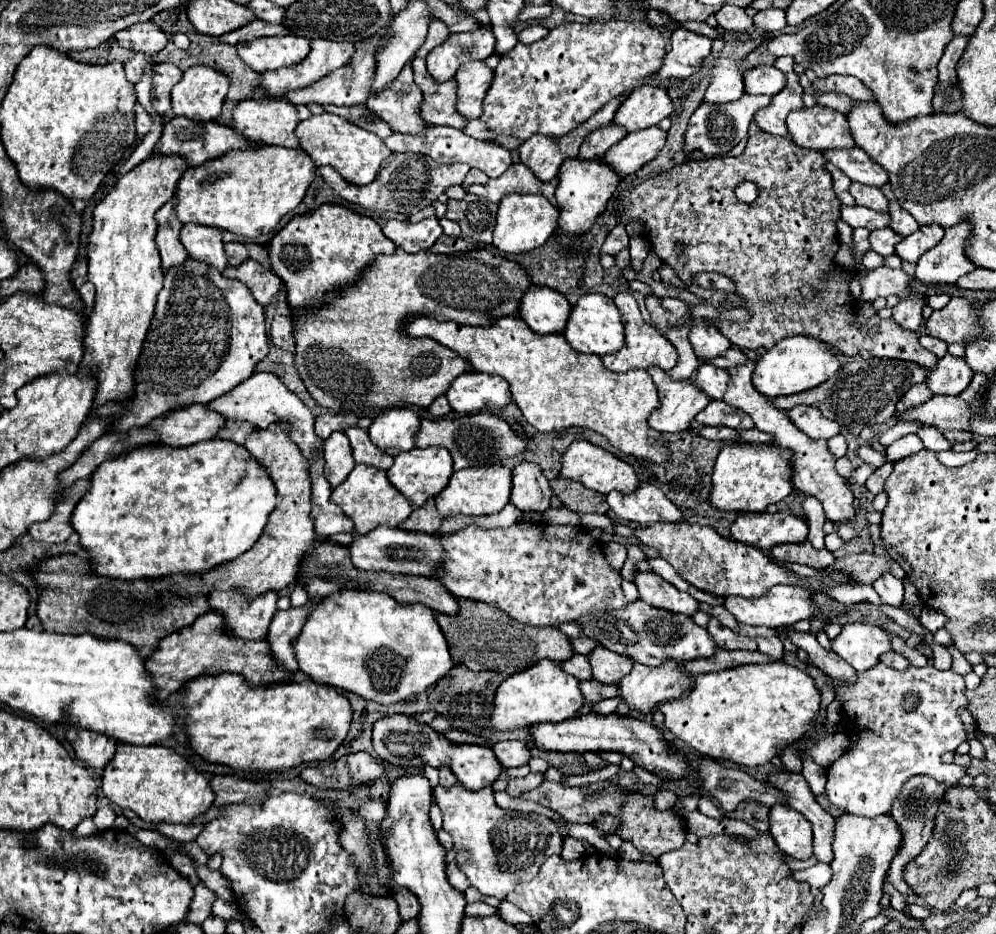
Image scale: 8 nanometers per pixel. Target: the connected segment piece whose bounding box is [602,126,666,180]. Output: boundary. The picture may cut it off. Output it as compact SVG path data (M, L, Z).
M658 126L650 130L638 130L634 134L626 134L616 146L612 146L602 162L610 166L622 180L636 174L642 166L652 162L666 142L666 132Z

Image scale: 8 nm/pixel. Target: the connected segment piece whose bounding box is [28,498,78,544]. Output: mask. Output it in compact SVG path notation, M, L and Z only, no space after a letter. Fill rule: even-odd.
M64 498L56 504L56 510L54 514L46 520L46 522L40 522L40 524L32 524L28 528L28 534L32 536L32 540L38 540L38 542L52 542L52 544L58 544L58 542L66 542L74 530L70 526L70 514L74 510L78 500L72 500L72 498Z

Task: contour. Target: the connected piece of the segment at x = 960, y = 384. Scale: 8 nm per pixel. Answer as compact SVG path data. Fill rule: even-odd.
M946 354L944 358L938 360L938 366L936 366L936 370L930 372L926 384L934 394L954 396L954 394L960 394L970 384L972 376L974 374L964 358Z

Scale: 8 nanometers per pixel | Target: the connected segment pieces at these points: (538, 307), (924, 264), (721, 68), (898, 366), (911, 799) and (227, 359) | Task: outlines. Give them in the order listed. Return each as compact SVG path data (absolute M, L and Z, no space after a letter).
M532 284L520 298L518 314L534 332L556 334L566 326L570 304L558 290Z
M970 222L946 228L944 238L918 260L916 278L924 284L954 284L960 276L972 272L976 266L964 252L970 232Z
M716 58L716 64L712 68L712 82L704 94L706 104L726 104L734 102L744 94L742 86L742 70L736 66L732 58Z
M870 358L870 360L852 360L840 368L840 372L822 382L816 388L810 388L802 394L792 394L784 398L774 398L774 406L778 410L790 410L798 404L814 406L818 408L826 418L838 422L840 426L876 426L894 416L896 402L906 394L906 390L914 384L924 382L928 376L922 366L914 362L902 362L902 360L882 360L882 358Z
M922 774L922 776L912 776L912 778L908 778L908 780L902 784L902 788L900 788L900 792L898 792L898 796L896 796L894 804L892 804L890 816L896 820L898 828L900 828L902 846L900 846L900 852L894 856L894 862L892 862L892 866L890 866L888 874L886 874L886 882L890 882L900 894L910 894L910 886L906 886L906 882L904 882L904 878L902 878L902 870L904 870L904 866L906 866L912 858L916 858L916 856L924 850L924 846L926 846L928 840L932 838L934 816L936 816L938 804L942 802L942 798L944 798L944 794L946 794L948 788L950 788L950 786L934 780L932 776L926 776L926 774Z
M188 258L182 268L164 270L164 288L158 294L154 318L150 322L142 352L134 370L134 394L126 404L108 402L96 410L98 416L112 418L108 432L128 432L130 428L142 428L150 420L164 416L172 410L190 404L206 404L214 398L230 392L240 382L254 374L256 364L268 354L268 336L262 316L262 306L254 300L250 290L236 278L226 278L214 266Z

